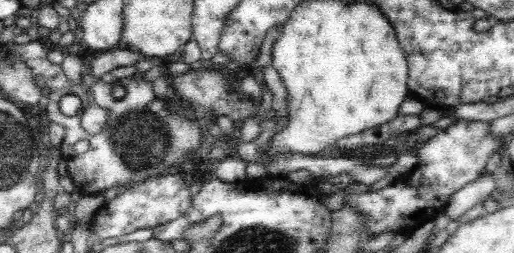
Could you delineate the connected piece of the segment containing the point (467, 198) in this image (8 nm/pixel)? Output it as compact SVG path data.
M477 177L473 182L465 184L457 192L449 196L448 204L443 207L443 213L449 217L447 236L451 236L462 223L459 221L474 206L481 204L497 191L493 177Z

